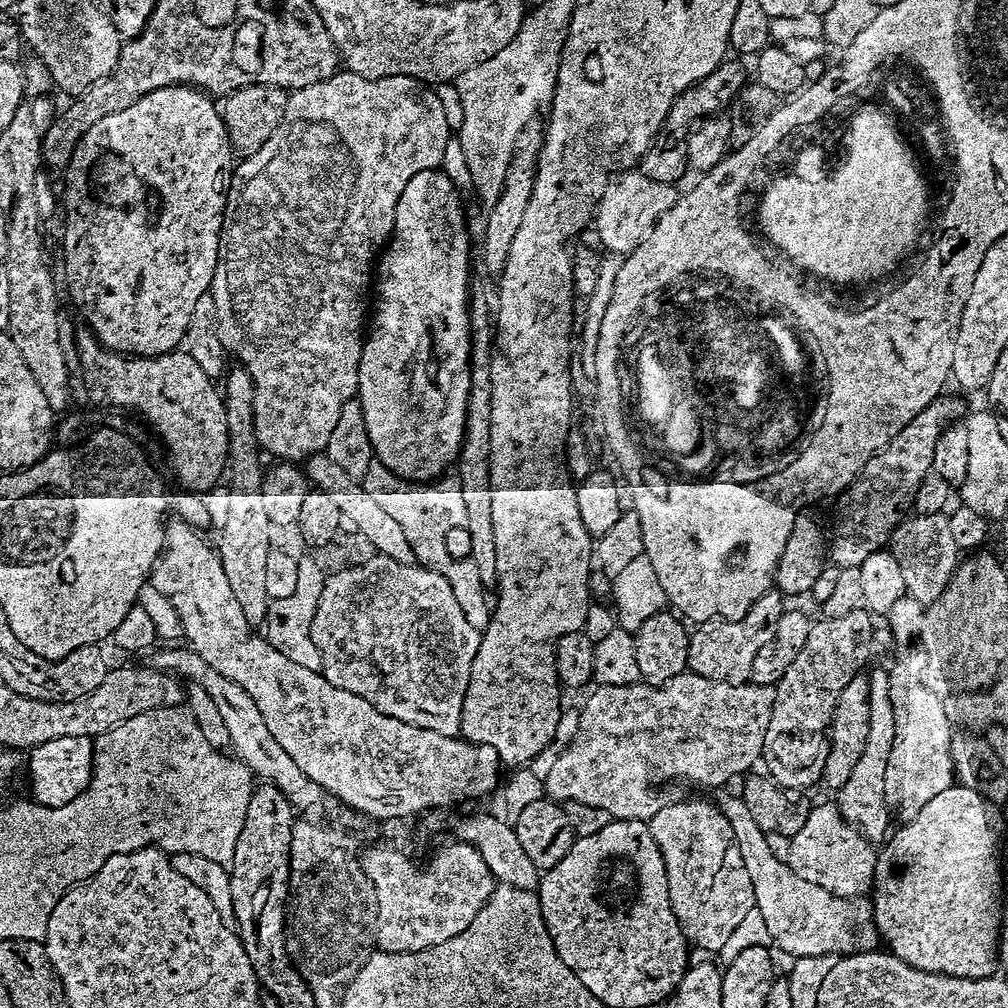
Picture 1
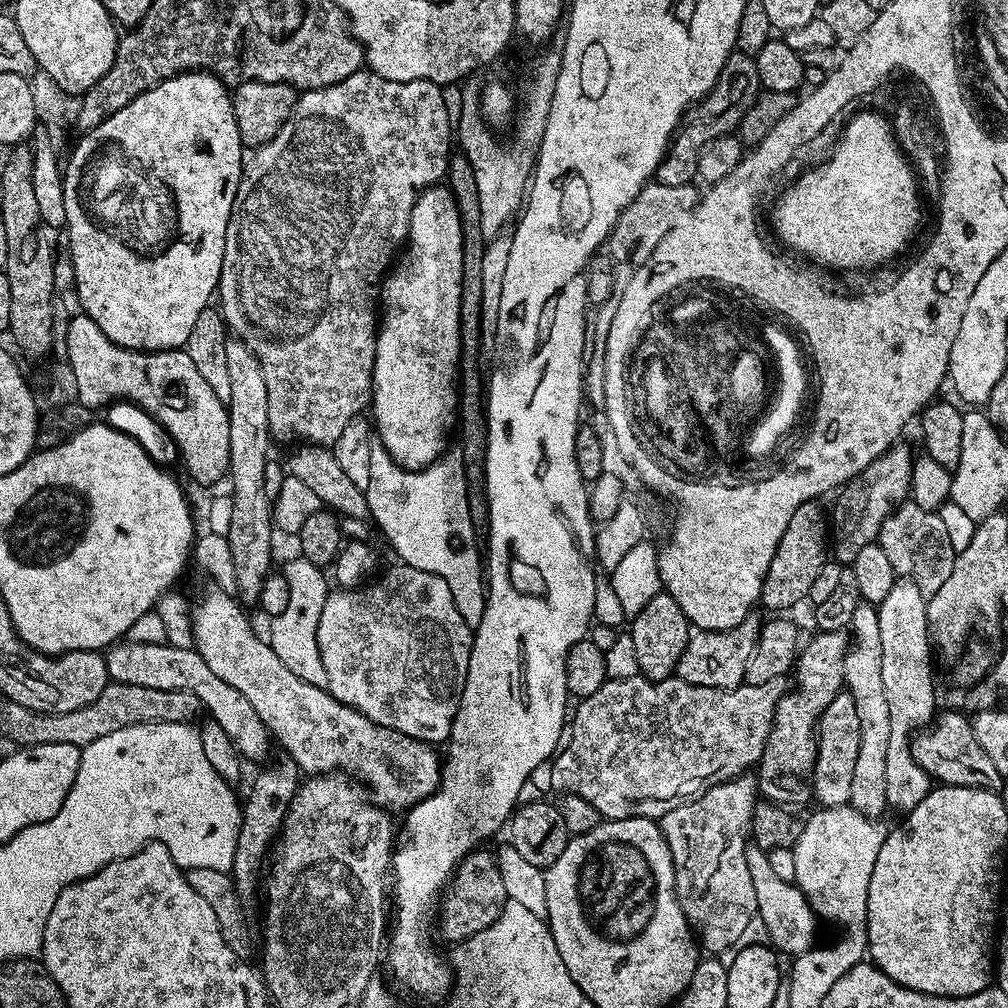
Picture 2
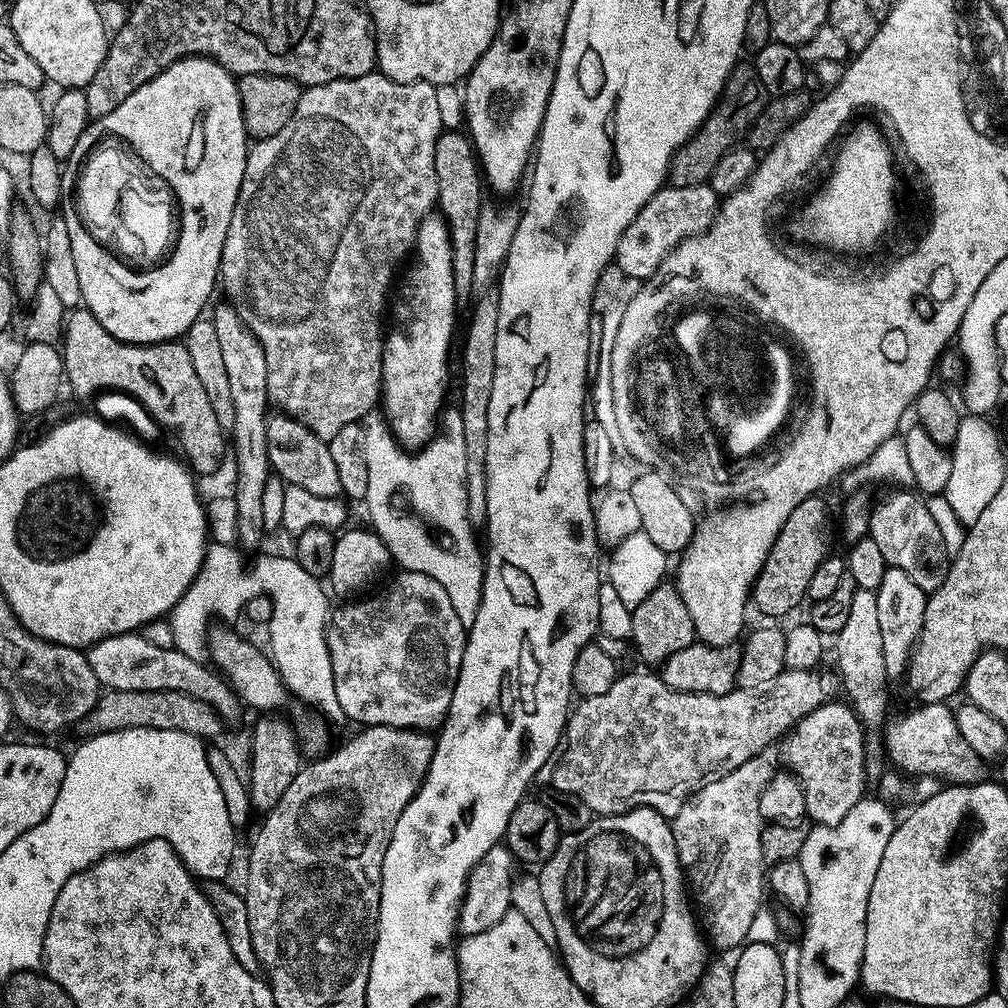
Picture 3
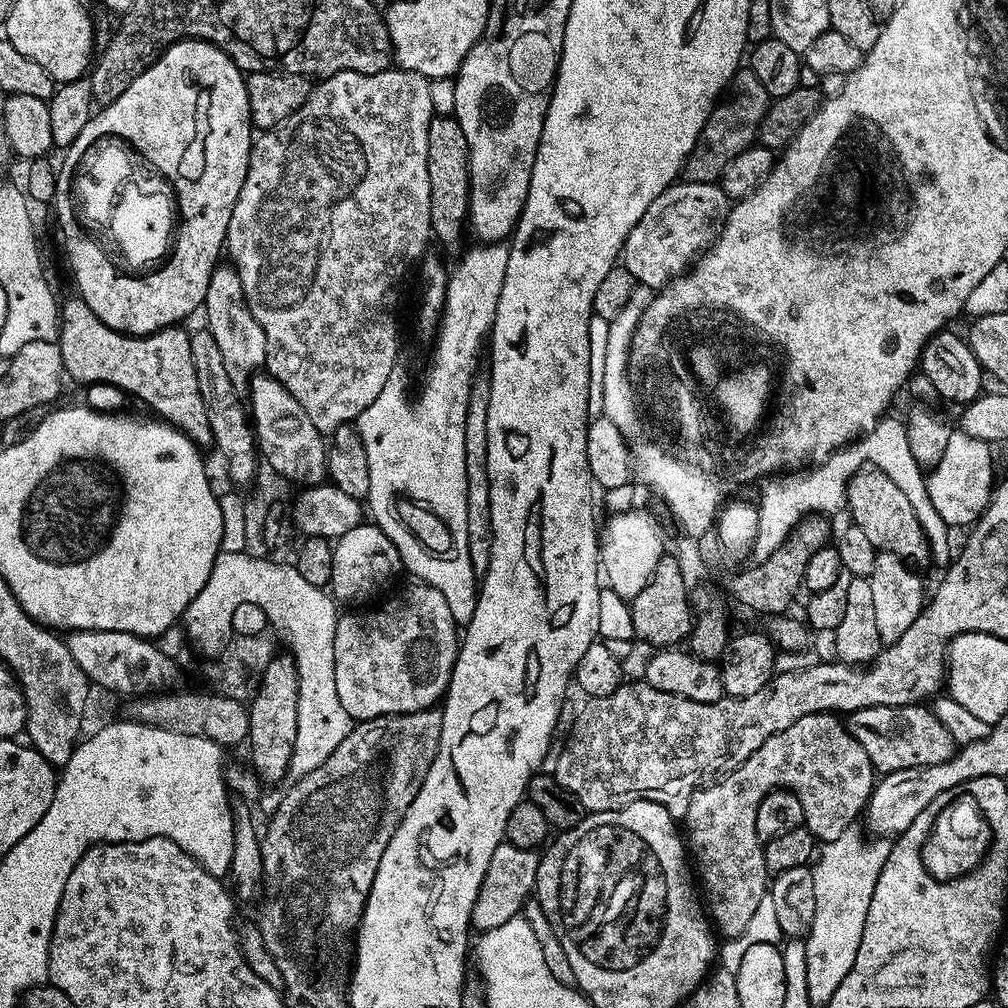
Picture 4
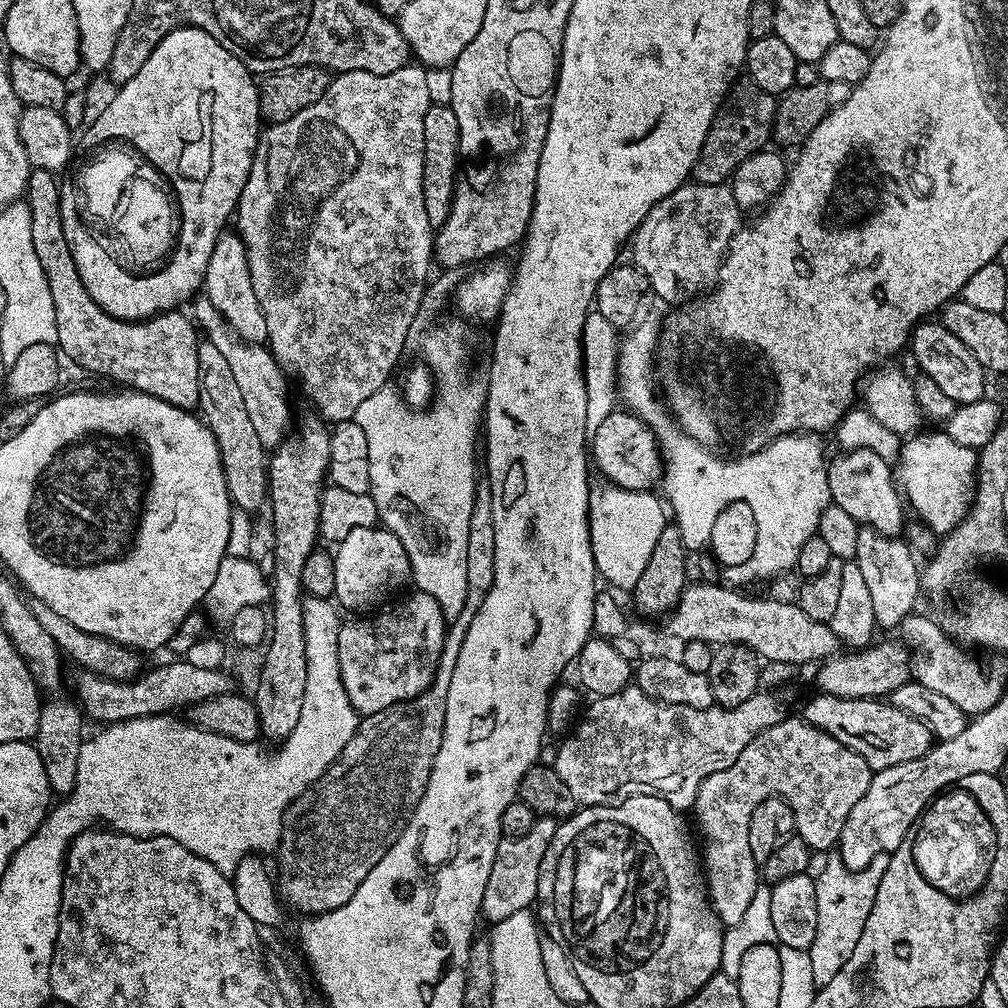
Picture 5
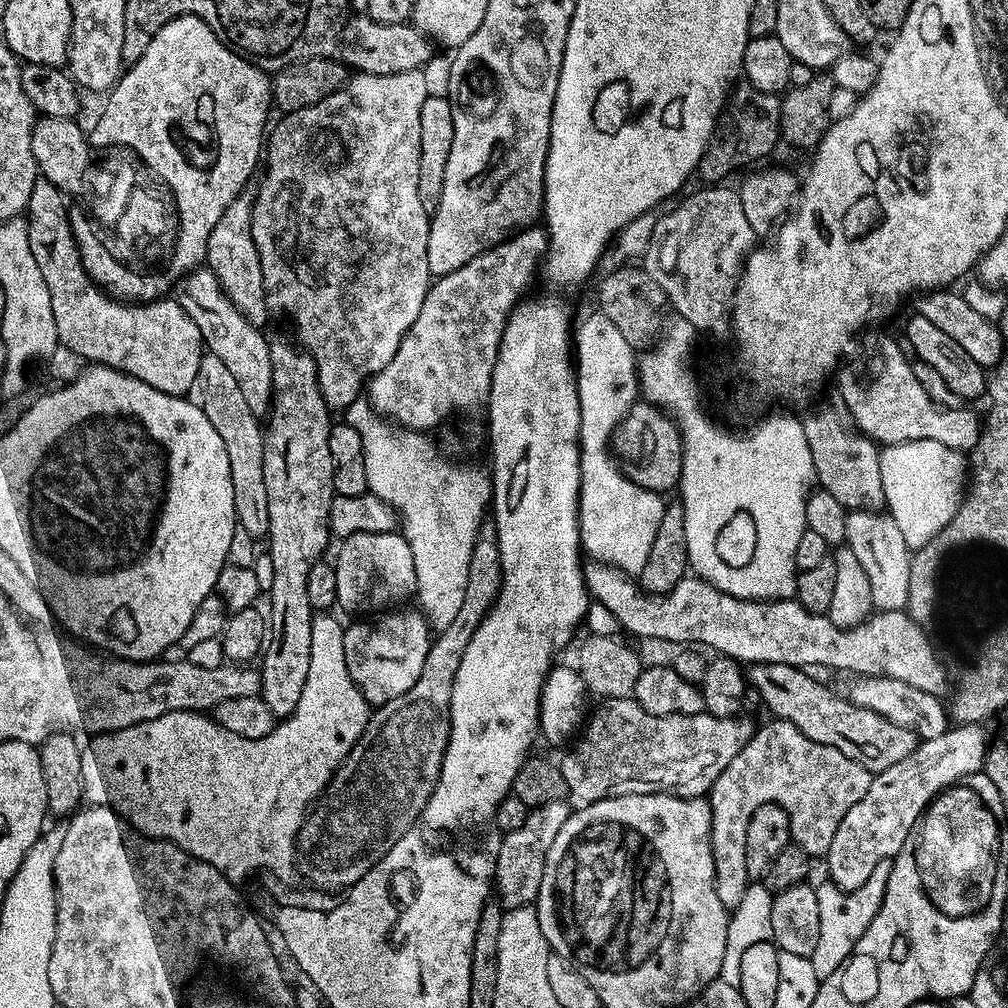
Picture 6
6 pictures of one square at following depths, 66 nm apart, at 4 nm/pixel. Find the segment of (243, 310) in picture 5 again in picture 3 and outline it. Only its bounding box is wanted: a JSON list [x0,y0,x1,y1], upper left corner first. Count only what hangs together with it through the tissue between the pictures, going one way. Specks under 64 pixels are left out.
[211,303,270,548]

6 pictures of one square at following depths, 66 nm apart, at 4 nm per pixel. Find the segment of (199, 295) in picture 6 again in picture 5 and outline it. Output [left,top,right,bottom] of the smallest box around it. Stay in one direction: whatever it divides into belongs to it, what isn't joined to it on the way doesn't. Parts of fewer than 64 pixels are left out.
[195,298,294,450]

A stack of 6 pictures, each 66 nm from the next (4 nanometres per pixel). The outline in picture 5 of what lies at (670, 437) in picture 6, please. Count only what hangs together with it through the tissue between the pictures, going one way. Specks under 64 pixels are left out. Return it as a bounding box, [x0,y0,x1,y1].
[590,410,664,492]

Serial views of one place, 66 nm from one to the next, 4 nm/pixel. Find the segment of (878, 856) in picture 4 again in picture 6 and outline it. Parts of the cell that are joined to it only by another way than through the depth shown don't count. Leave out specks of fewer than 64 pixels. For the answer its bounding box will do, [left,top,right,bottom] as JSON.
[811,860,892,981]

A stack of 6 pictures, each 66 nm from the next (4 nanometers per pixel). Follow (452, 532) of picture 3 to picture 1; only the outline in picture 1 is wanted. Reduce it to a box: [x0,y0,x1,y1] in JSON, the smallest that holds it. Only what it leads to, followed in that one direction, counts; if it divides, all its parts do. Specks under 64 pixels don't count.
[362,462,490,629]

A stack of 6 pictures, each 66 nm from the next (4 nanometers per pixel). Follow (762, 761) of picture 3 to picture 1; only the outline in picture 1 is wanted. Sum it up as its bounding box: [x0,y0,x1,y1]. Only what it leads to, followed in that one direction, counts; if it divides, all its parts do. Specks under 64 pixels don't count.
[647,800,756,954]

